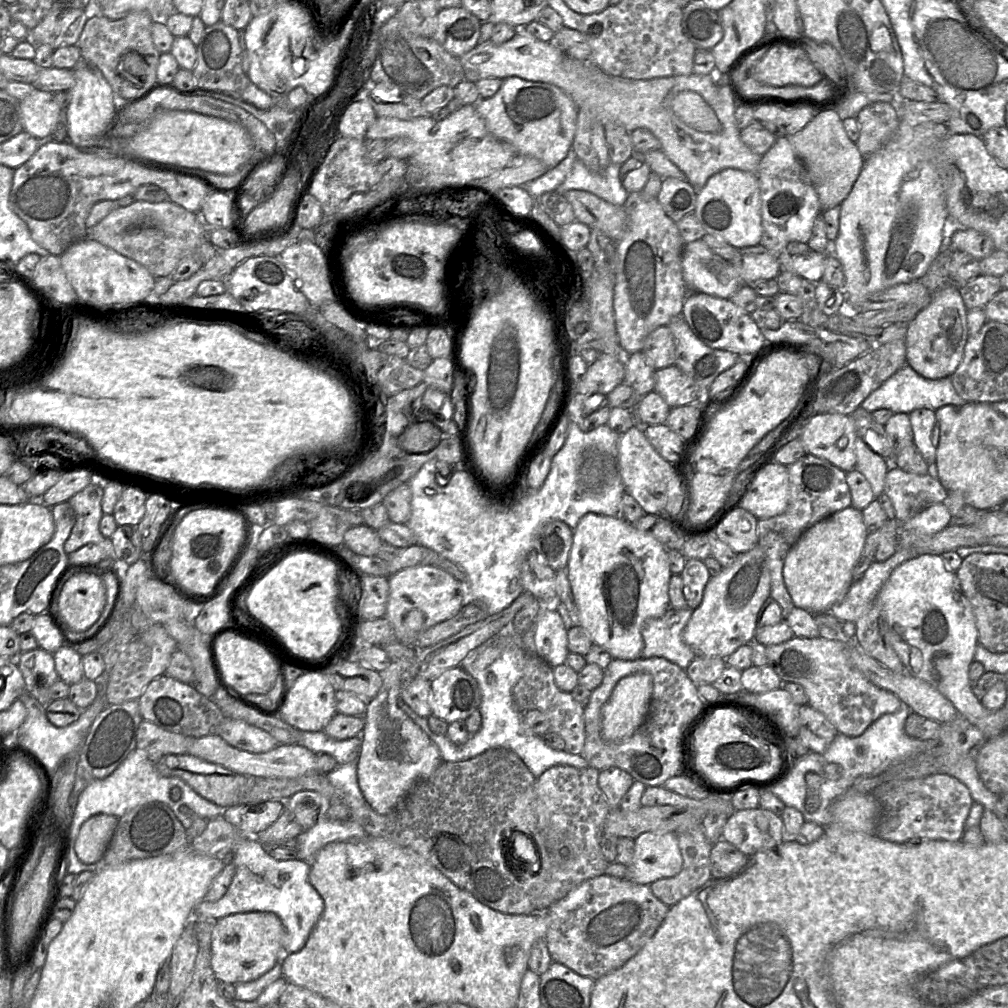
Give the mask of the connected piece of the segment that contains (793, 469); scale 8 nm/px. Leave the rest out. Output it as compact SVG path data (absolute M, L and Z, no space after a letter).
M805 454L787 466L787 470L790 498L786 511L777 516L759 519L757 522L757 545L765 553L771 575L770 599L781 606L784 617L795 607L783 578L783 566L787 553L809 527L835 512L851 506L851 494L846 483L846 472L827 460Z

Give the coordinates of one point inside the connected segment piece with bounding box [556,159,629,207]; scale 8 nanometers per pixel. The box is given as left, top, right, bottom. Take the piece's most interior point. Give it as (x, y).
(606, 185)

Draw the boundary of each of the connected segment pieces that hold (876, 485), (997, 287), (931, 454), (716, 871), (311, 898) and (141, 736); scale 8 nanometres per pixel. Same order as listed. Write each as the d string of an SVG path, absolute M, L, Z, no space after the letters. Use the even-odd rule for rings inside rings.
M865 435L856 436L855 469L867 479L876 498L884 492L886 473L891 464L889 459L883 458L869 448L865 441Z
M978 275L959 288L967 311L983 308L1002 289L1000 277L991 275Z
M919 408L909 413L913 443L925 462L933 466L936 461L938 425L935 411Z
M724 840L712 844L710 853L712 878L724 878L738 873L748 864L749 859L750 856Z
M255 837L242 838L232 854L231 861L228 862L232 862L235 866L235 874L228 891L218 901L208 901L205 899L201 901L195 907L190 923L194 924L198 917L220 919L238 913L273 912L281 919L286 930L282 958L284 954L301 950L324 910L323 898L309 881L311 863L299 859L276 860L270 855L269 848Z
M143 720L136 734L137 748L143 749L154 764L166 755L188 753L188 737L166 731L159 726Z

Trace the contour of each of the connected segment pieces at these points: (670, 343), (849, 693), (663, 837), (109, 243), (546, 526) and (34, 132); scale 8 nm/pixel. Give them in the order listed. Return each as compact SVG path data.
M660 326L645 339L642 352L655 371L674 365L675 344L668 326Z
M821 636L793 637L780 644L766 646L765 654L768 665L782 682L801 685L807 704L823 714L838 733L859 736L880 716L898 711L903 703L890 691L875 686L853 666L848 644Z
M645 832L634 839L628 879L642 885L678 874L683 865L675 832Z
M134 201L126 207L114 209L97 225L88 229L85 239L91 239L113 249L119 254L141 264L154 277L167 277L172 274L179 261L187 254L193 252L207 239L207 227L201 219L201 214L195 214L172 202L151 203Z
M548 519L540 523L535 531L534 550L545 558L554 571L558 571L567 567L572 542L573 529L563 521Z
M34 89L20 100L20 110L24 131L41 142L53 142L48 141L48 136L62 121L63 110L51 92Z

